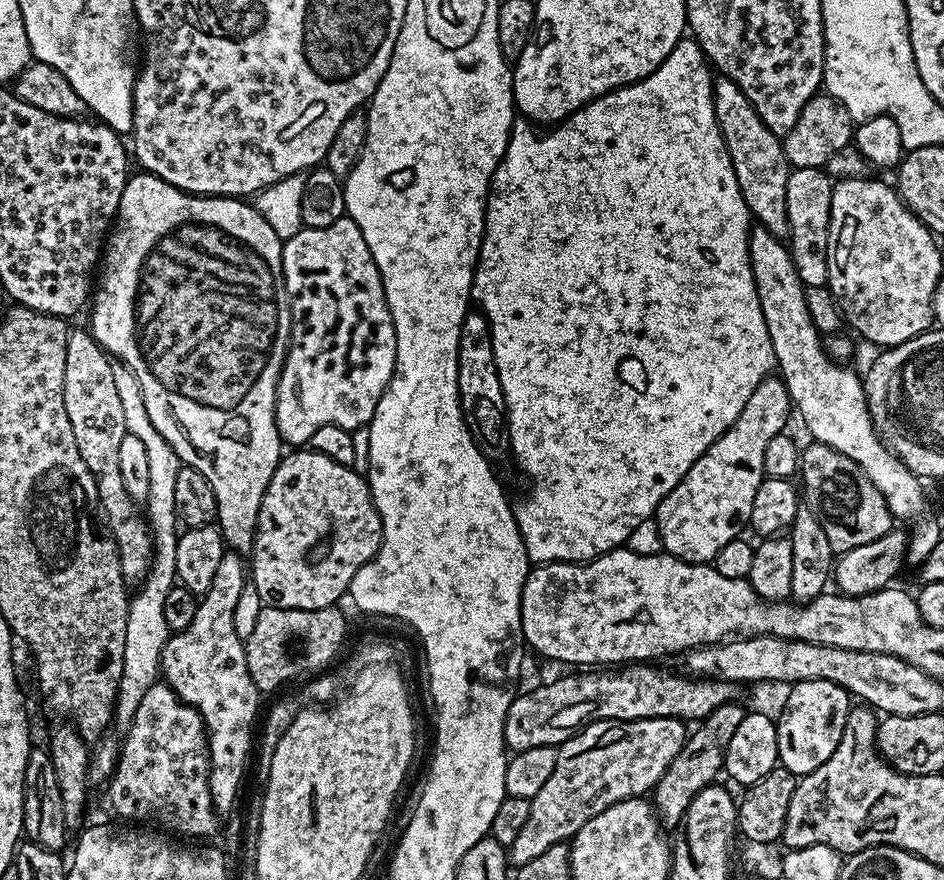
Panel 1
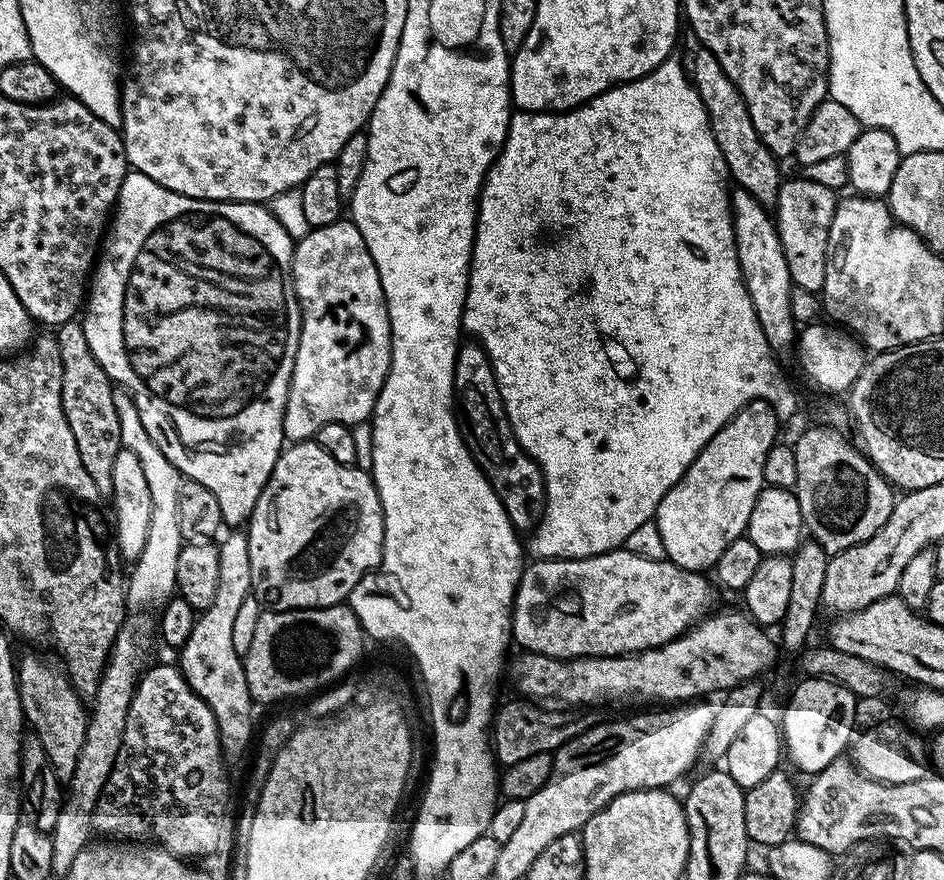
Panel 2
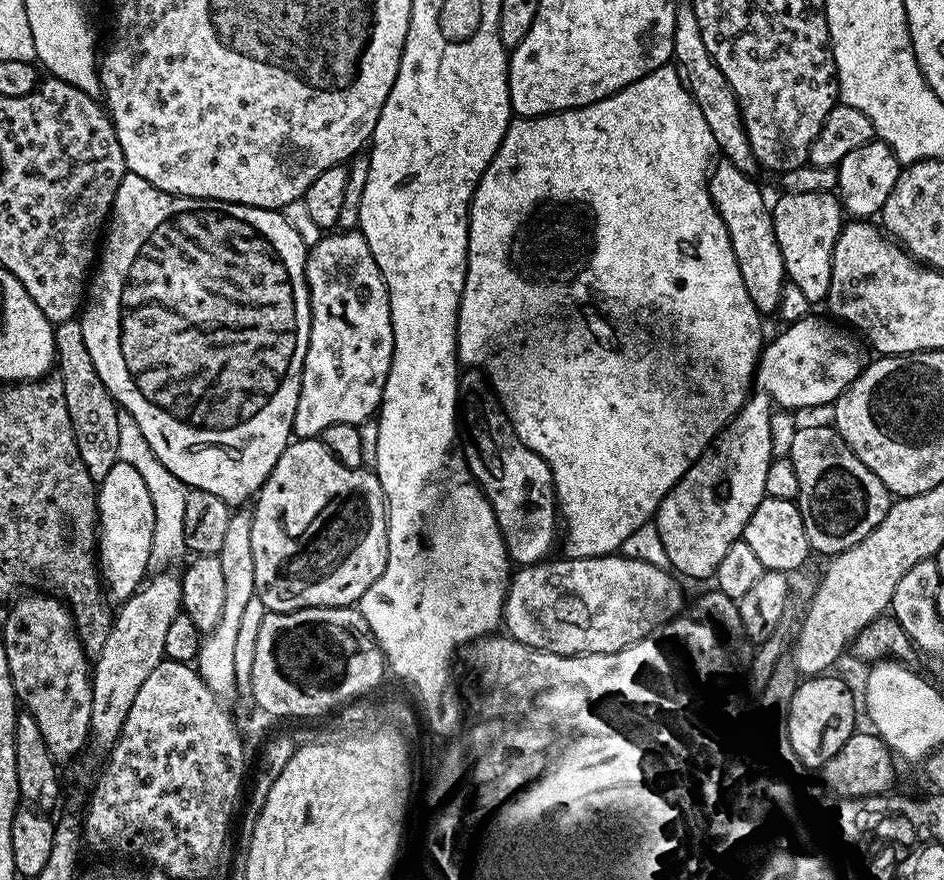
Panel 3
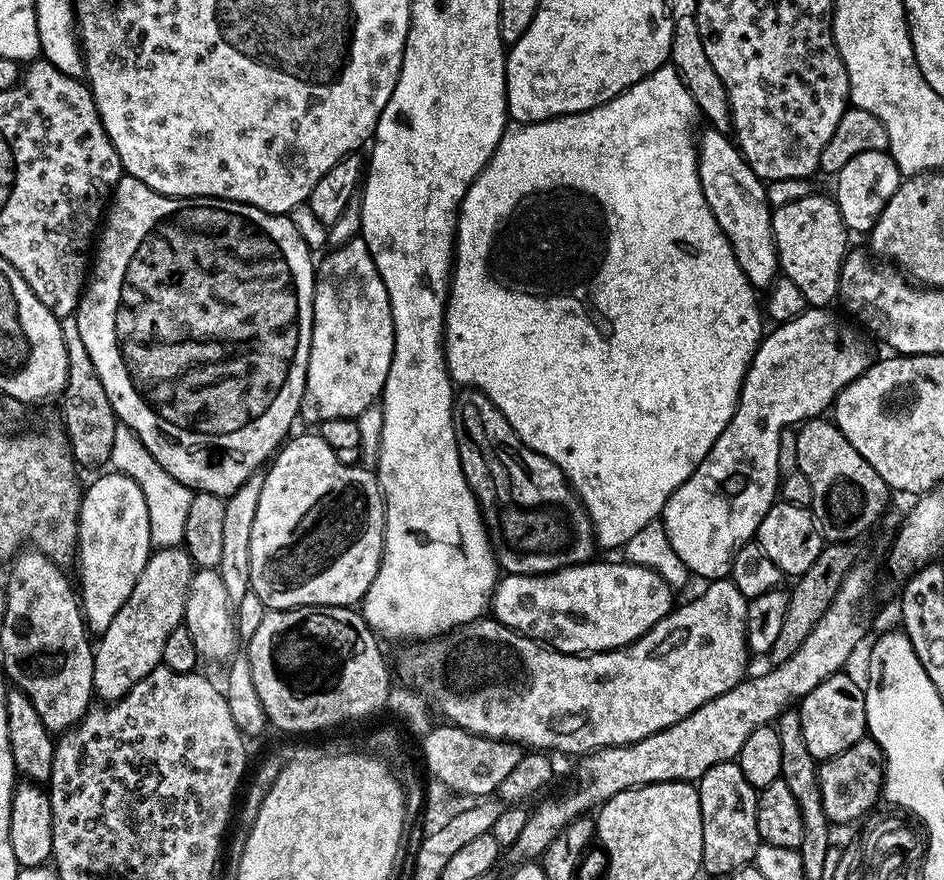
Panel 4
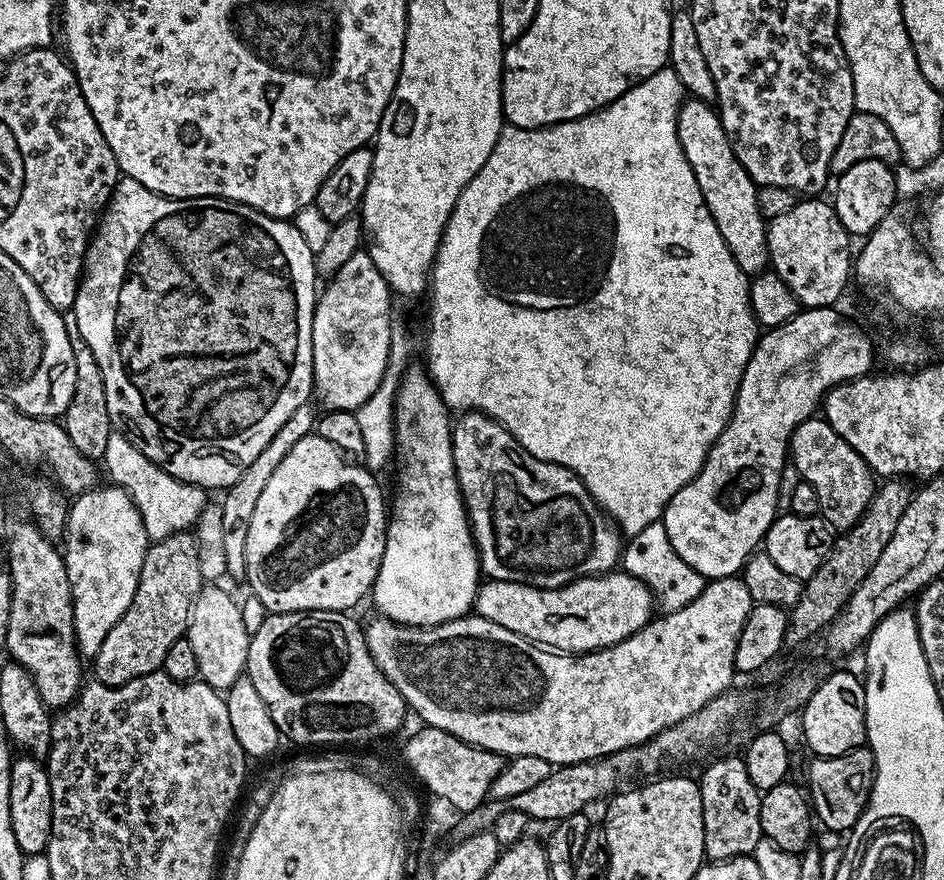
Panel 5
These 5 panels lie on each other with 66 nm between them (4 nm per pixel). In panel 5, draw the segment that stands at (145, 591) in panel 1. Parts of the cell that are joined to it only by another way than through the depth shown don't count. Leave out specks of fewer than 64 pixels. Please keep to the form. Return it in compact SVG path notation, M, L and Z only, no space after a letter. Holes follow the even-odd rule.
M114 430L110 442L106 442L106 454L102 461L108 467L108 476L117 488L125 488L142 514L144 529L149 541L155 542L175 532L183 532L195 525L196 518L210 496L203 488L188 484L185 480L176 480L166 470L162 470L123 431Z

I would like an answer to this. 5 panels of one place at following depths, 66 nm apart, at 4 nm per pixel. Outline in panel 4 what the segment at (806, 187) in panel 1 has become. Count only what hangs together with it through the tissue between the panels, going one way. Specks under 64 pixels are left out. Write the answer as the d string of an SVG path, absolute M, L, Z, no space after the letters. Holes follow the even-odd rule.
M813 194L775 209L772 213L772 237L782 275L802 290L809 305L831 305L831 300L835 301L840 291L840 271L850 251L850 233L842 222L835 199L831 195Z

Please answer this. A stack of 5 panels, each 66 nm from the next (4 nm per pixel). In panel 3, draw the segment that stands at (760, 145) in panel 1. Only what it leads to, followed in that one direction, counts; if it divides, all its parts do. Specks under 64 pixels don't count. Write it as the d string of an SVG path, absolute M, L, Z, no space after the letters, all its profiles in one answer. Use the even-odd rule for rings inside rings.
M680 10L676 13L672 60L676 71L680 73L684 83L688 85L688 93L694 98L694 102L698 102L698 110L702 110L702 118L706 118L706 126L710 126L710 134L714 134L717 149L722 153L722 156L724 152L723 159L729 164L738 166L738 170L749 174L755 173L758 161L750 144L750 138L746 134L746 126L740 113L740 103L736 101L734 90L730 90L730 82L726 82L726 74L722 74L722 70L718 70L710 50L706 50L706 42L702 42L702 30L698 30L698 18L691 10Z

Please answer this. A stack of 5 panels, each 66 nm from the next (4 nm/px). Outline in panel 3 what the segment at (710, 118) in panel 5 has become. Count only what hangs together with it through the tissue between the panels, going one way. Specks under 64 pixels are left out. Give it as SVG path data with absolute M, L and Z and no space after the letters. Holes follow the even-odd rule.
M720 162L711 169L708 193L722 222L726 222L726 234L730 234L734 258L738 262L742 282L746 282L746 294L750 294L750 302L754 302L762 314L775 313L786 283L782 250L778 250L769 201L764 201L759 186L752 179L749 173L738 170L738 166Z

